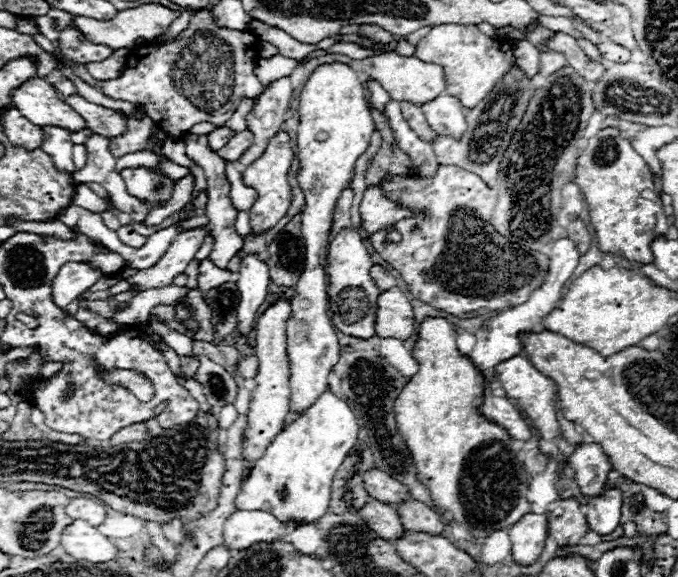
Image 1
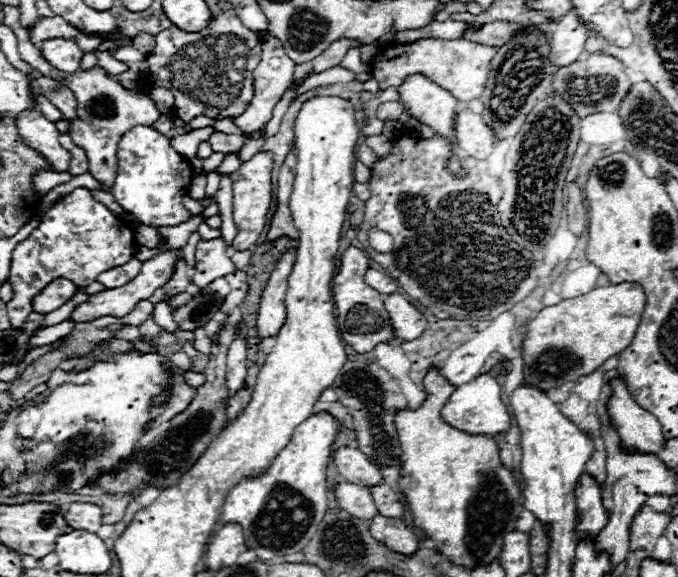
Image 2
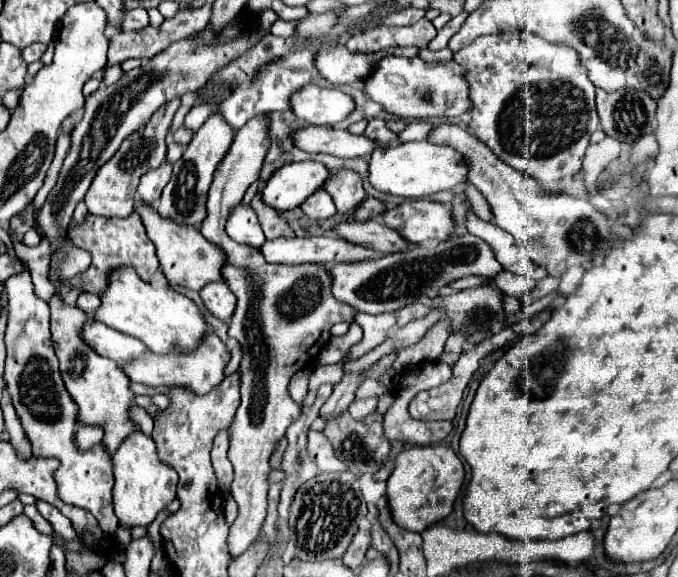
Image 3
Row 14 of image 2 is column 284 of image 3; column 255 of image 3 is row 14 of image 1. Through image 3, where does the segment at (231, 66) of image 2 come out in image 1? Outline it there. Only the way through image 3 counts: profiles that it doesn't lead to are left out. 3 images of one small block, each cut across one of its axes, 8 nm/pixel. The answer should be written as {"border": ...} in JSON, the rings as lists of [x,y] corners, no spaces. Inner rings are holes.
{"border":[[[202,10],[174,44],[132,48],[122,76],[104,80],[102,92],[114,100],[146,104],[158,128],[178,138],[198,122],[224,126],[242,98],[254,98],[262,92],[262,84],[254,76],[256,58],[258,38],[254,34],[218,28],[212,24],[210,10]]]}

